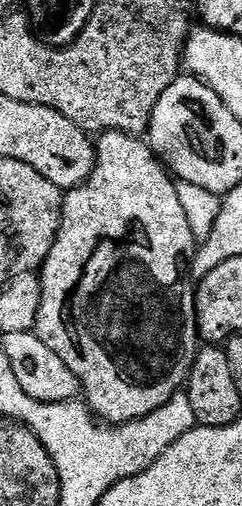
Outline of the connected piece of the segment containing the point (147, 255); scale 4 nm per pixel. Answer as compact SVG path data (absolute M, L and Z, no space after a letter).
M107 130L99 138L102 139L97 139L96 142L94 170L89 180L81 182L72 190L65 191L62 200L62 223L40 271L42 303L38 313L36 333L40 340L44 340L44 344L48 344L48 348L52 348L52 352L56 352L56 356L60 356L60 360L64 360L64 364L68 364L68 368L72 368L72 372L78 377L84 401L91 411L107 424L121 424L148 416L156 412L156 408L168 404L168 400L172 400L172 396L185 387L190 377L194 357L200 349L198 321L194 311L195 287L192 282L190 286L189 280L186 279L186 270L188 274L196 253L196 240L192 236L188 216L184 216L180 196L176 196L175 179L155 154L149 141L119 130Z

